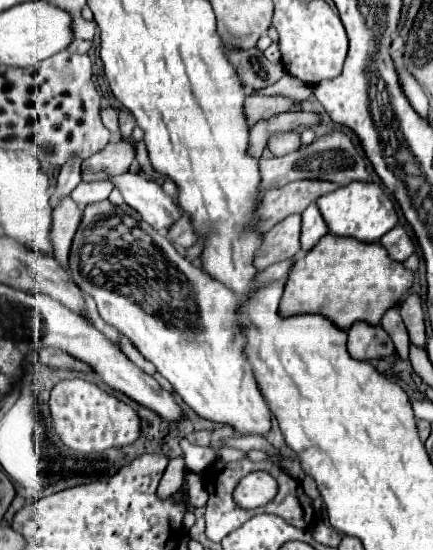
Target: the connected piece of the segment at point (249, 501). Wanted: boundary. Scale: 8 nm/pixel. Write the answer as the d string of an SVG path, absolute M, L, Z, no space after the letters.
M254 471L238 481L234 489L234 501L242 509L258 509L274 499L278 493L278 483L266 471Z

